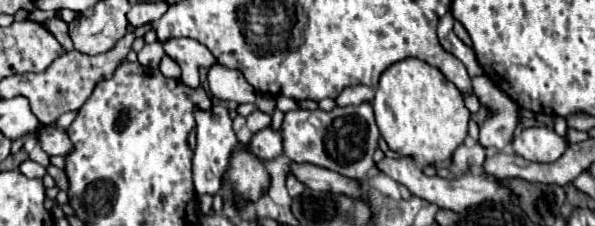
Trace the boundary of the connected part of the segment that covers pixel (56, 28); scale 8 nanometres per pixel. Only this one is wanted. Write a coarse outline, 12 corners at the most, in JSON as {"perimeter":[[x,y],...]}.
{"perimeter":[[49,19],[43,27],[61,43],[65,51],[73,49],[67,35],[67,23]]}

